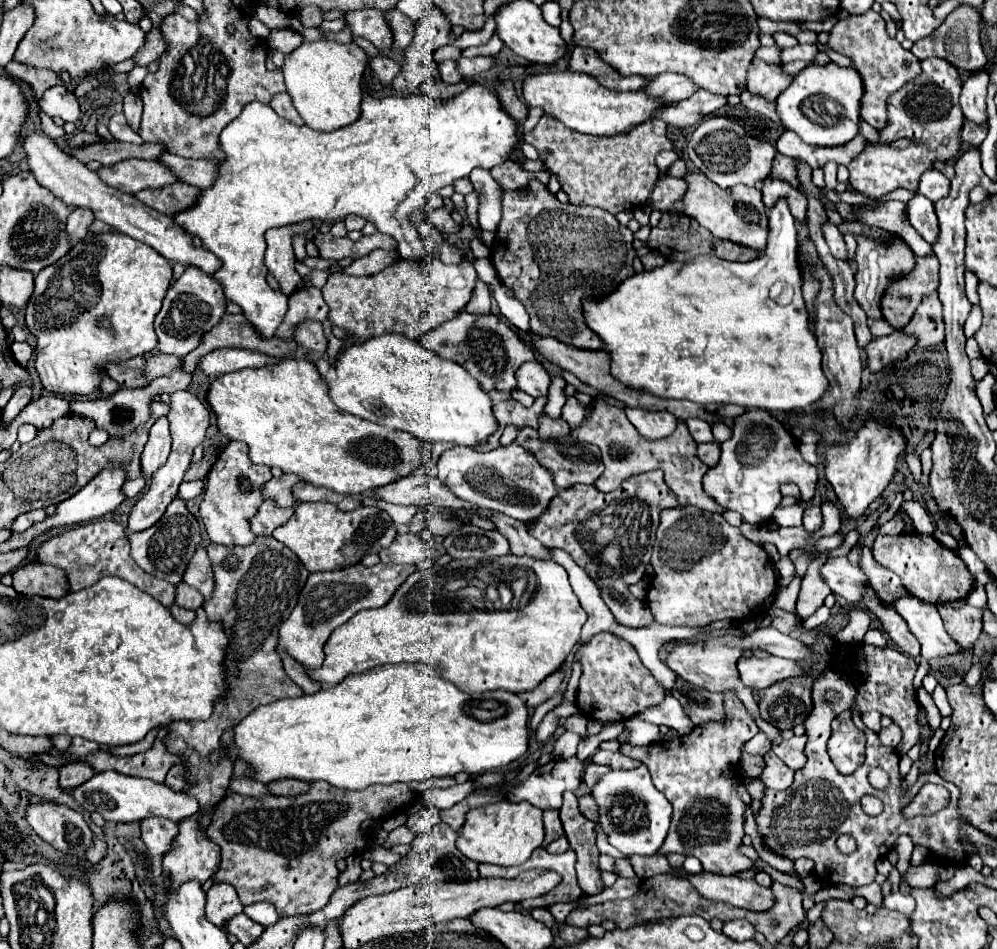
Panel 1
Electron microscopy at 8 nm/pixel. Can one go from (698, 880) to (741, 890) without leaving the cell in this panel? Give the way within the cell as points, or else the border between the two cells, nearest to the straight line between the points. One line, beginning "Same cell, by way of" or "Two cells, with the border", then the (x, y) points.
Same cell, by way of (736, 886)

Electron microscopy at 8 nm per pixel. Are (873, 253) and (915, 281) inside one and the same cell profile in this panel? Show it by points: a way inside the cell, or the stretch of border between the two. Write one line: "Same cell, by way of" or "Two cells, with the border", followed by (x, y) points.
Two cells, with the border (883, 319), (881, 311), (882, 296), (885, 295), (885, 291), (889, 289), (890, 284), (913, 271), (916, 263), (915, 255)

